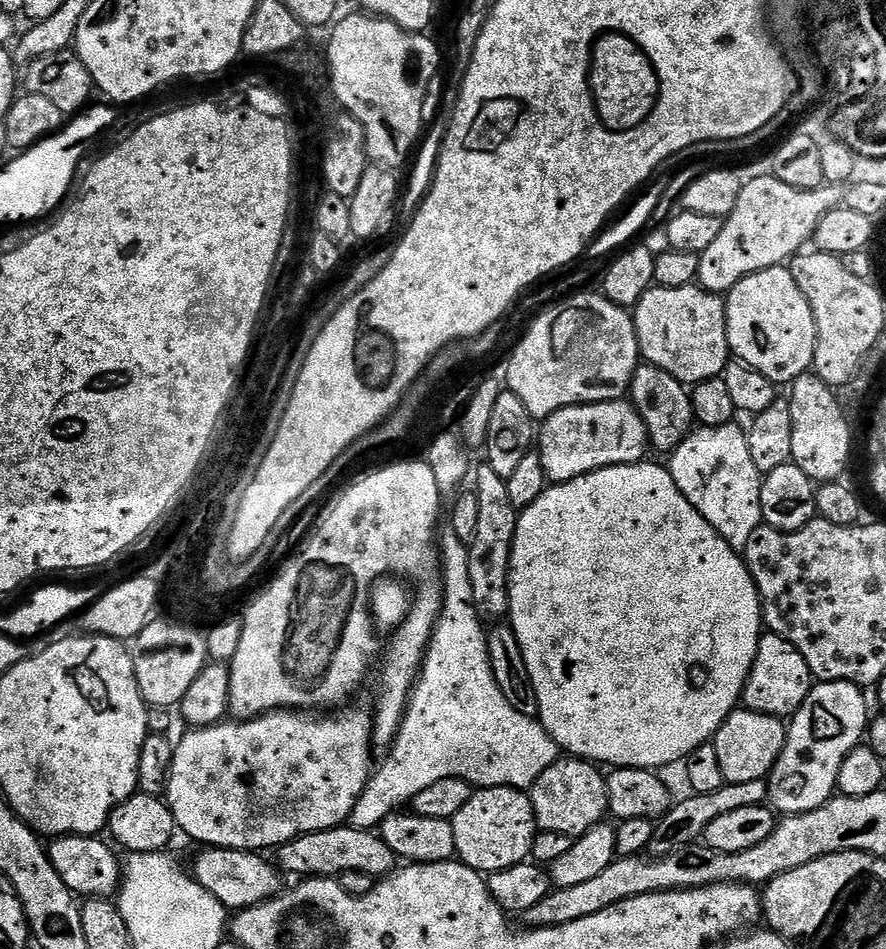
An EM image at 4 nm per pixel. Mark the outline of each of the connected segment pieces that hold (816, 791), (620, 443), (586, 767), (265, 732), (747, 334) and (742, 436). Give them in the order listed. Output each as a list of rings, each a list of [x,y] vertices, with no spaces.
[[[825,680],[810,690],[806,702],[791,717],[788,737],[778,762],[772,767],[768,781],[767,803],[777,813],[793,816],[818,810],[837,791],[842,762],[865,739],[870,715],[865,689],[845,680]]]
[[[627,399],[607,400],[601,404],[575,404],[569,408],[550,414],[538,428],[538,451],[549,481],[564,484],[579,476],[590,474],[599,468],[609,468],[619,464],[639,464],[645,459],[644,451],[649,451],[648,431],[638,414],[638,410]]]
[[[558,758],[534,782],[530,789],[532,809],[536,815],[539,831],[554,830],[557,834],[570,834],[573,838],[585,836],[594,826],[605,823],[608,810],[608,781],[605,773],[597,765],[579,758]]]
[[[344,706],[331,714],[313,714],[308,710],[277,710],[266,712],[262,716],[255,716],[253,720],[242,720],[239,722],[221,722],[212,724],[208,728],[193,728],[185,731],[180,744],[175,745],[176,753],[172,759],[172,769],[168,775],[168,787],[166,789],[166,803],[172,811],[172,817],[176,819],[177,829],[185,832],[192,840],[204,844],[200,846],[211,846],[214,848],[237,848],[240,852],[259,853],[260,848],[279,849],[281,844],[290,842],[302,834],[310,834],[318,830],[330,830],[341,827],[351,817],[356,800],[364,793],[364,787],[368,785],[368,778],[374,771],[374,760],[372,764],[372,726],[374,716],[371,711],[363,712],[360,708]]]
[[[787,267],[767,268],[742,278],[726,293],[728,346],[735,359],[766,374],[777,386],[791,385],[812,367],[816,323],[812,307]]]
[[[733,422],[717,428],[697,427],[670,454],[666,467],[672,473],[678,490],[714,526],[714,530],[732,548],[742,550],[750,534],[762,526],[760,505],[762,474],[750,458],[748,437],[743,427]]]

